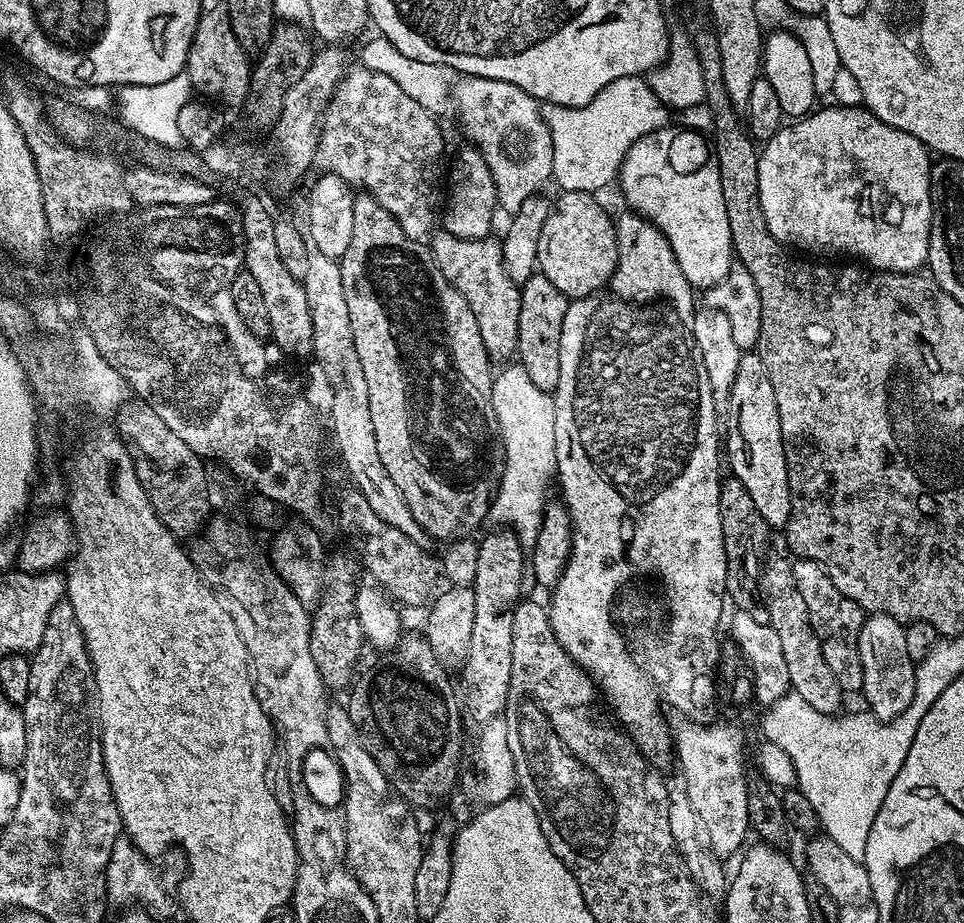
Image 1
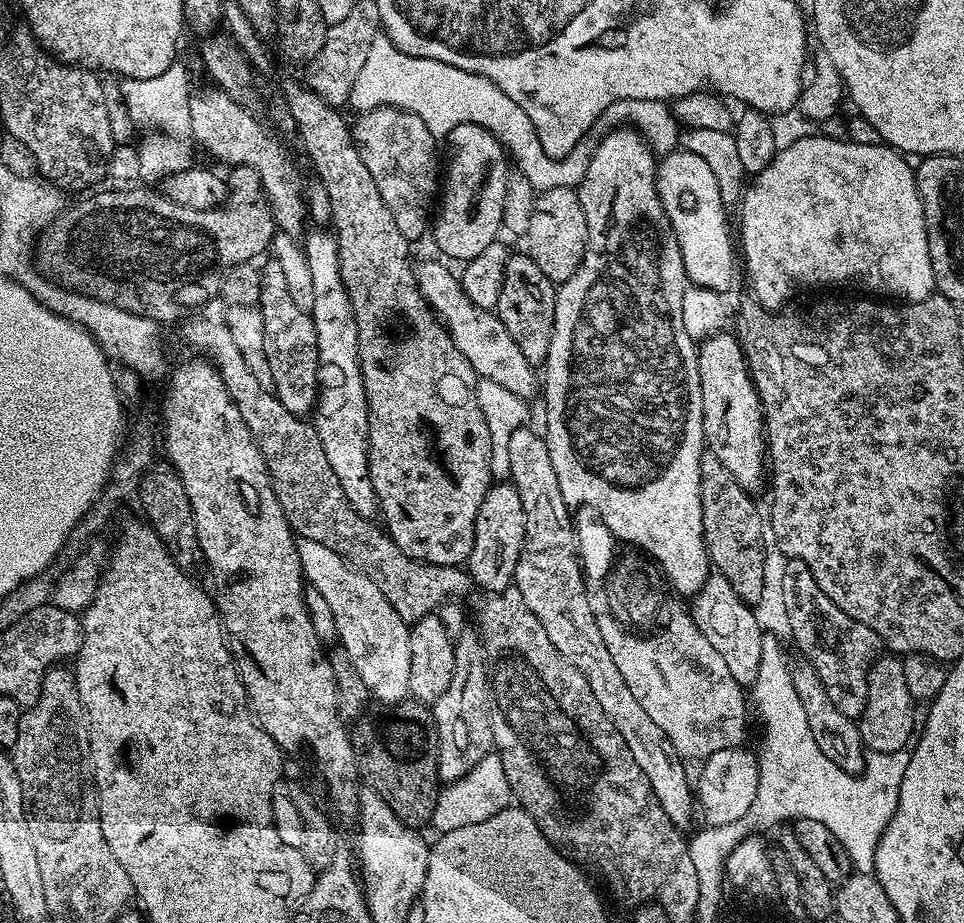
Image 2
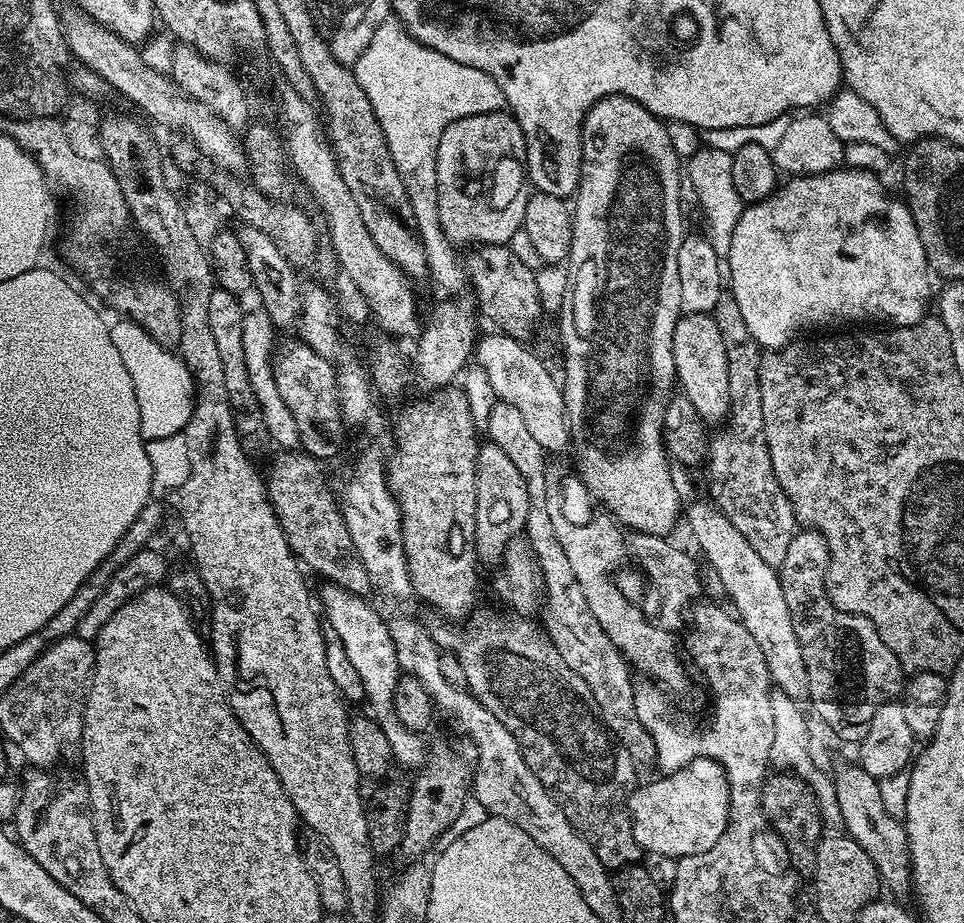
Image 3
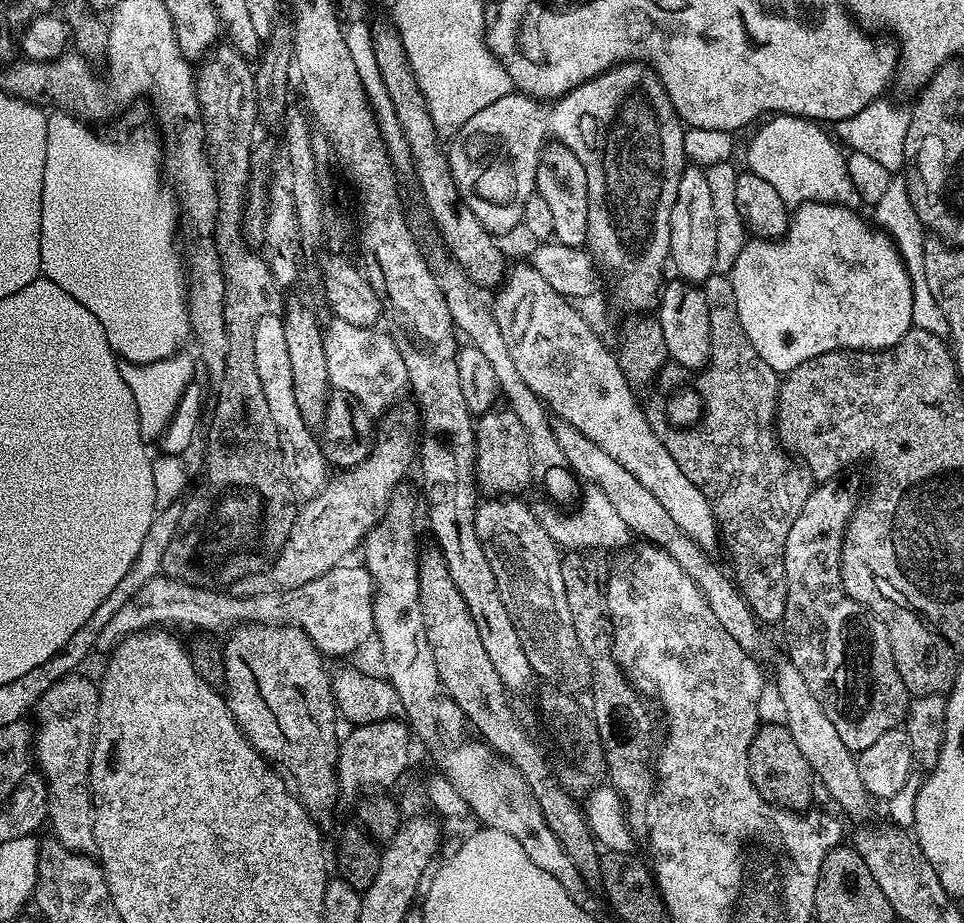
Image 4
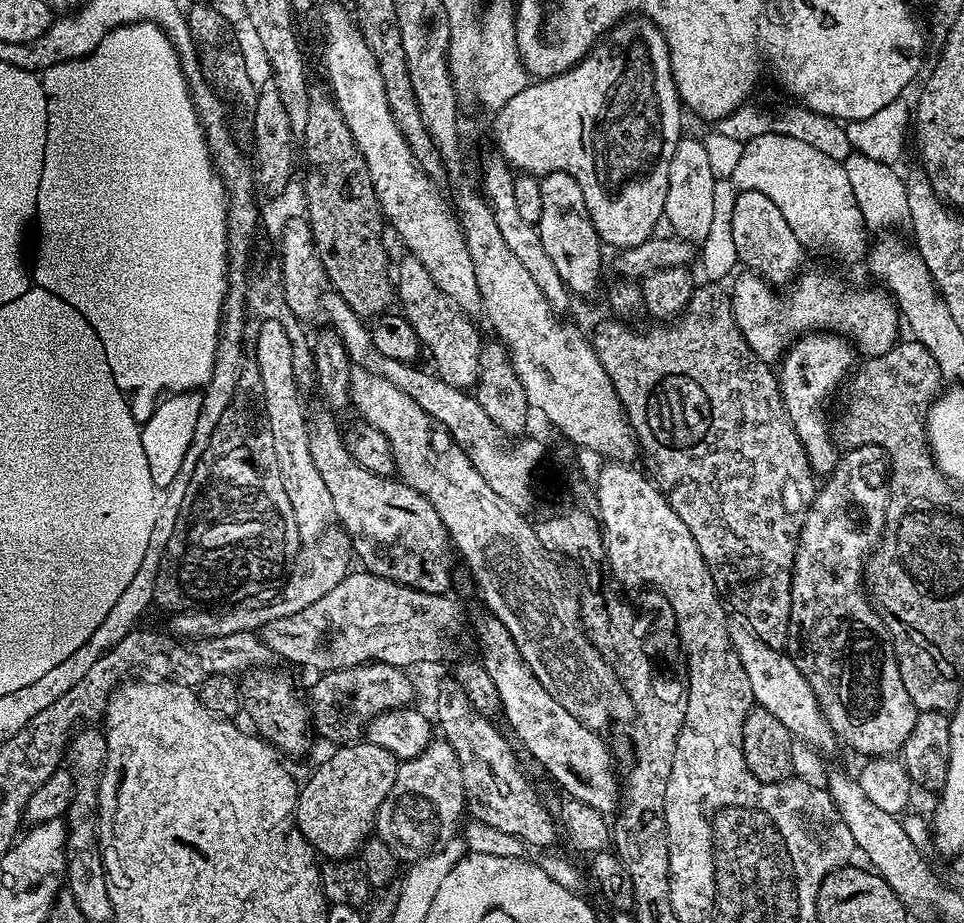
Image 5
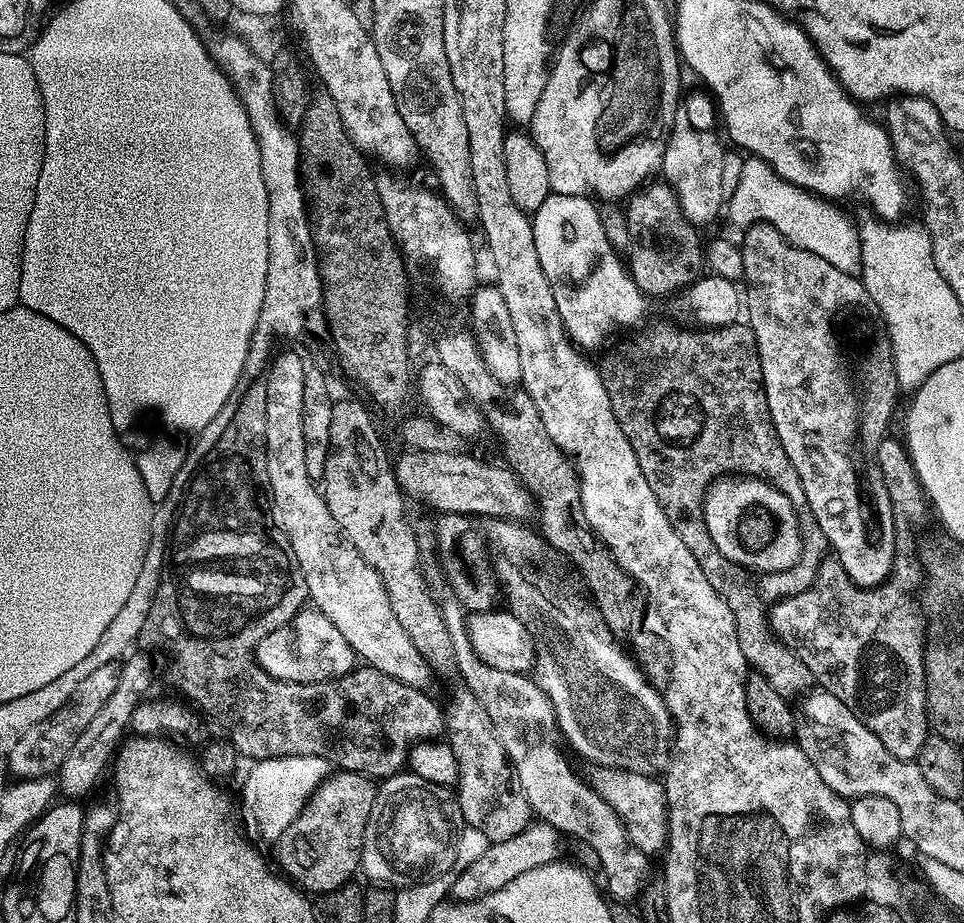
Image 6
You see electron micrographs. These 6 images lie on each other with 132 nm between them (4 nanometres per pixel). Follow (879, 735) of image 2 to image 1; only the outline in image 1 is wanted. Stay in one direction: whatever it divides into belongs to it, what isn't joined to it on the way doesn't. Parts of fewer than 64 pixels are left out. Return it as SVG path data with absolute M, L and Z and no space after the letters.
M885 612L865 615L858 638L858 654L862 658L862 697L867 711L886 721L898 718L914 698L916 664L906 654L905 625Z

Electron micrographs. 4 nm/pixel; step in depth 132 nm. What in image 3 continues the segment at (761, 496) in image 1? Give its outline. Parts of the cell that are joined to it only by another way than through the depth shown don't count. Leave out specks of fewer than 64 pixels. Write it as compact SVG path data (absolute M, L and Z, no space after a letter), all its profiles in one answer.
M707 312L681 315L674 326L674 366L679 391L692 403L694 410L698 410L705 425L723 425L728 419L732 399L726 342L722 342L722 330L718 330L715 315Z

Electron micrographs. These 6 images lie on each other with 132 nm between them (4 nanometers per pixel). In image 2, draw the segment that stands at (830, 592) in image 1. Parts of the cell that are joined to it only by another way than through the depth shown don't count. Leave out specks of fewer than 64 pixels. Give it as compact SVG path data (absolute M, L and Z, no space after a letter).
M788 560L785 565L780 572L780 596L784 599L784 612L788 615L788 628L792 631L792 640L800 647L800 652L804 655L801 657L807 664L814 666L818 678L822 680L822 686L826 688L830 702L834 702L834 706L838 706L838 710L842 710L842 714L859 718L863 716L866 706L868 671L872 668L872 664L876 661L882 648L880 639L876 637L874 630L870 630L865 624L854 618L850 618L850 614L846 614L838 606L834 606L834 602L830 602L830 598L826 598L826 594L822 594L818 582L814 582L814 574L810 574L806 562Z

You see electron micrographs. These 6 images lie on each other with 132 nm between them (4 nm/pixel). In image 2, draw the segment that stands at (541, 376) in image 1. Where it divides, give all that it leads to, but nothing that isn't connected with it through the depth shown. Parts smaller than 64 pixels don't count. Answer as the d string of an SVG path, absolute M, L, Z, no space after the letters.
M528 254L509 255L504 267L502 290L497 295L494 311L522 350L523 357L533 366L543 365L550 350L550 338L554 334L556 290L557 285L544 275Z

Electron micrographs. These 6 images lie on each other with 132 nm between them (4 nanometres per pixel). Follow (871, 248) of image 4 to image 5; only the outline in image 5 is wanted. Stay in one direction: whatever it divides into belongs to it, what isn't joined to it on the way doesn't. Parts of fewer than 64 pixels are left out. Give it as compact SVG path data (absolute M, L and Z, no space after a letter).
M751 270L741 271L741 276L730 284L734 322L738 322L738 330L742 330L750 350L754 350L760 360L769 366L775 365L801 336L809 332L842 336L861 353L864 351L865 357L886 354L898 343L902 317L895 299L883 287L848 288L846 281L828 272L807 272L795 281L792 287L796 288L789 287L784 290L789 292L781 296L772 292L776 290L769 281Z

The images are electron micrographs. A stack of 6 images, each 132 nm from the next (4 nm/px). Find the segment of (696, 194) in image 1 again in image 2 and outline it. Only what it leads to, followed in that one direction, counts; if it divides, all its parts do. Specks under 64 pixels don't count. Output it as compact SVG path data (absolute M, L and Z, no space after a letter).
M679 149L667 153L657 167L657 188L663 200L663 208L670 218L672 229L678 238L679 250L682 252L685 277L695 286L727 293L734 278L734 242L726 224L726 205L720 196L718 182L706 162L700 156Z

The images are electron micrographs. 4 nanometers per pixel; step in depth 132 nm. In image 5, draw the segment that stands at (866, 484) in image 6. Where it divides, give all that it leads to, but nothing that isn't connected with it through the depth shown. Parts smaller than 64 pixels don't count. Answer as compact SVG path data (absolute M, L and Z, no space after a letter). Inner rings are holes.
M758 190L737 191L733 230L739 263L745 269L755 272L756 275L763 276L773 285L784 286L795 281L798 273L805 267L803 266L805 246L800 244L789 223L778 210L778 206L766 194L759 193ZM809 332L801 336L779 361L780 393L790 422L806 450L806 458L813 473L830 474L836 469L838 444L830 424L828 428L828 408L824 403L835 394L840 383L841 387L849 379L857 363L855 355L857 356L857 353L853 345L844 337L830 332Z

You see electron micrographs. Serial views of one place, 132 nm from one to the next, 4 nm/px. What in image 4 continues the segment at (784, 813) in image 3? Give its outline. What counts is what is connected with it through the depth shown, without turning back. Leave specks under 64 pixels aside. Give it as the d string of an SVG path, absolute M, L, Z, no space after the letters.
M782 722L761 723L757 727L748 747L748 777L770 803L780 808L804 810L811 805L808 803L812 800L812 784L814 788L812 768L802 758L802 750L798 750L794 738L790 738L790 730Z

